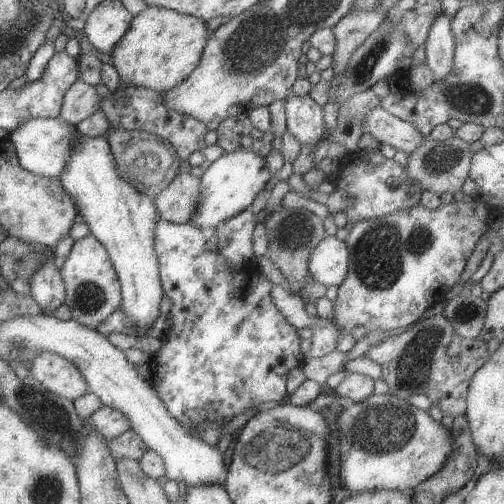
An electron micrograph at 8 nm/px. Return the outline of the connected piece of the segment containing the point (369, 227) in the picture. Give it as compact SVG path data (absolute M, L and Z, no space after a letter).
M464 197L441 204L435 210L419 204L409 210L397 210L375 220L359 220L353 224L345 240L349 252L347 276L337 288L333 323L307 314L301 297L273 285L269 290L271 302L287 323L295 329L311 328L311 346L304 358L321 358L334 351L339 329L341 334L349 335L350 329L357 325L367 331L405 330L433 304L444 303L445 295L460 278L466 259L480 236L487 232L486 222L475 216L474 208L474 200Z

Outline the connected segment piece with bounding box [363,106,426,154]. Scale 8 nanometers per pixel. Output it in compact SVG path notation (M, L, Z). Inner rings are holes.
M379 106L363 116L363 134L369 134L381 145L389 144L407 154L426 140L413 124L387 114Z

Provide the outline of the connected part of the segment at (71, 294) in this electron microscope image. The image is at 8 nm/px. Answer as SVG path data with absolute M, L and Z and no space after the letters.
M88 233L84 238L75 240L69 256L65 258L59 272L64 286L64 305L71 312L71 320L97 330L101 322L120 306L120 284L111 266L105 248Z

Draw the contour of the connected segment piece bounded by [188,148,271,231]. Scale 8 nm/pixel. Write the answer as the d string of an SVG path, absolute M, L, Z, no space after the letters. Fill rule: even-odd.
M239 148L239 150L221 154L217 160L209 164L200 178L199 204L195 208L195 214L189 218L188 224L205 231L236 216L250 207L270 178L265 157L251 150Z

